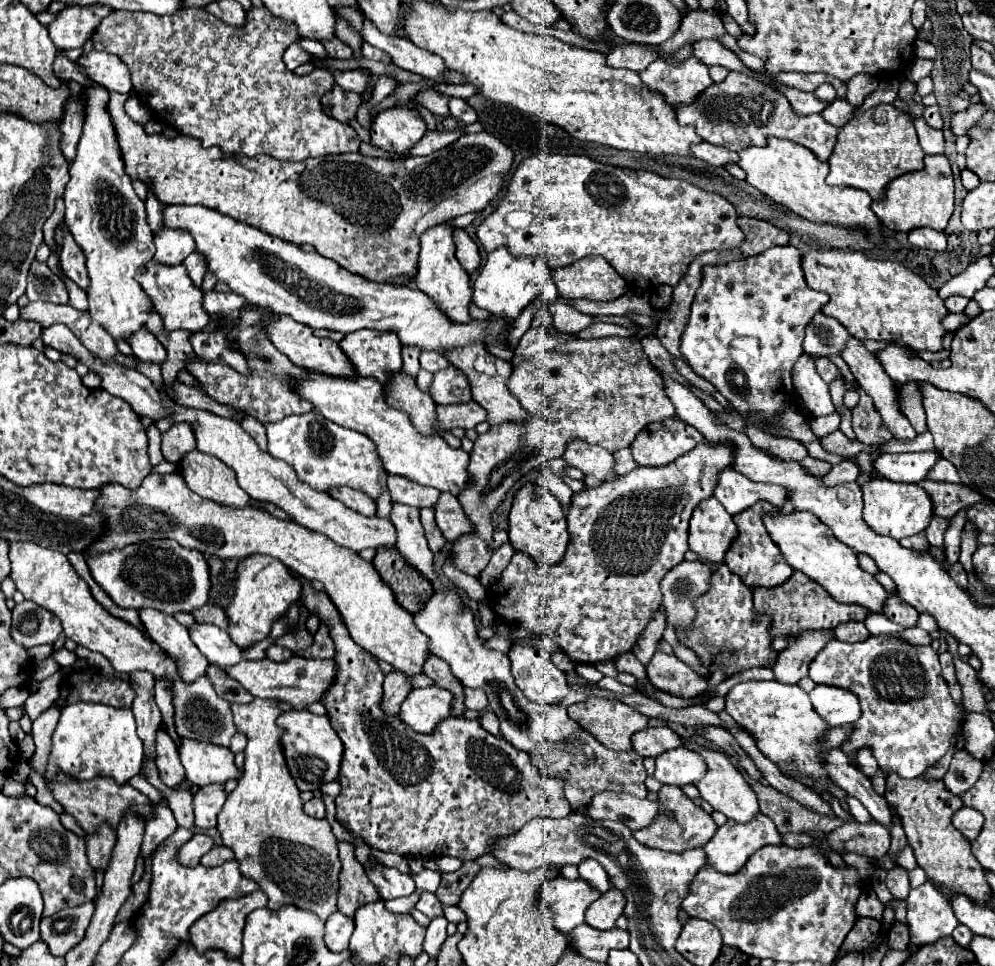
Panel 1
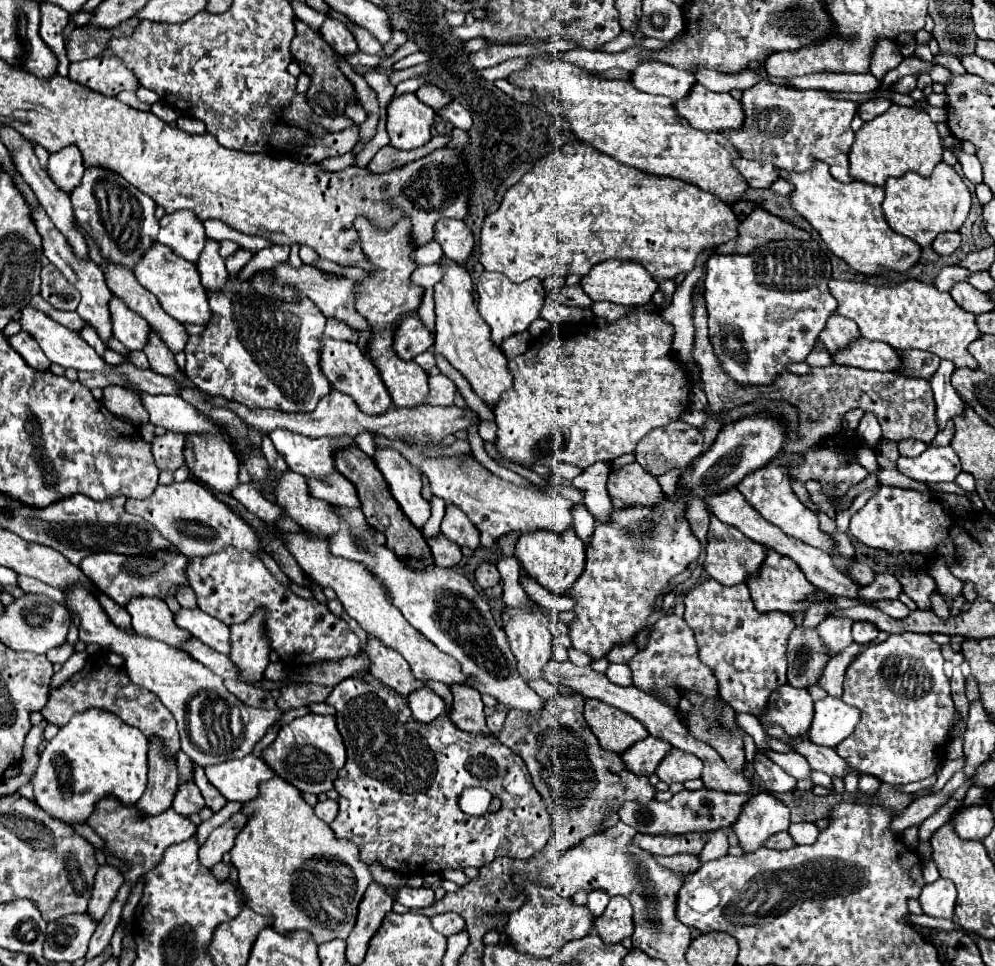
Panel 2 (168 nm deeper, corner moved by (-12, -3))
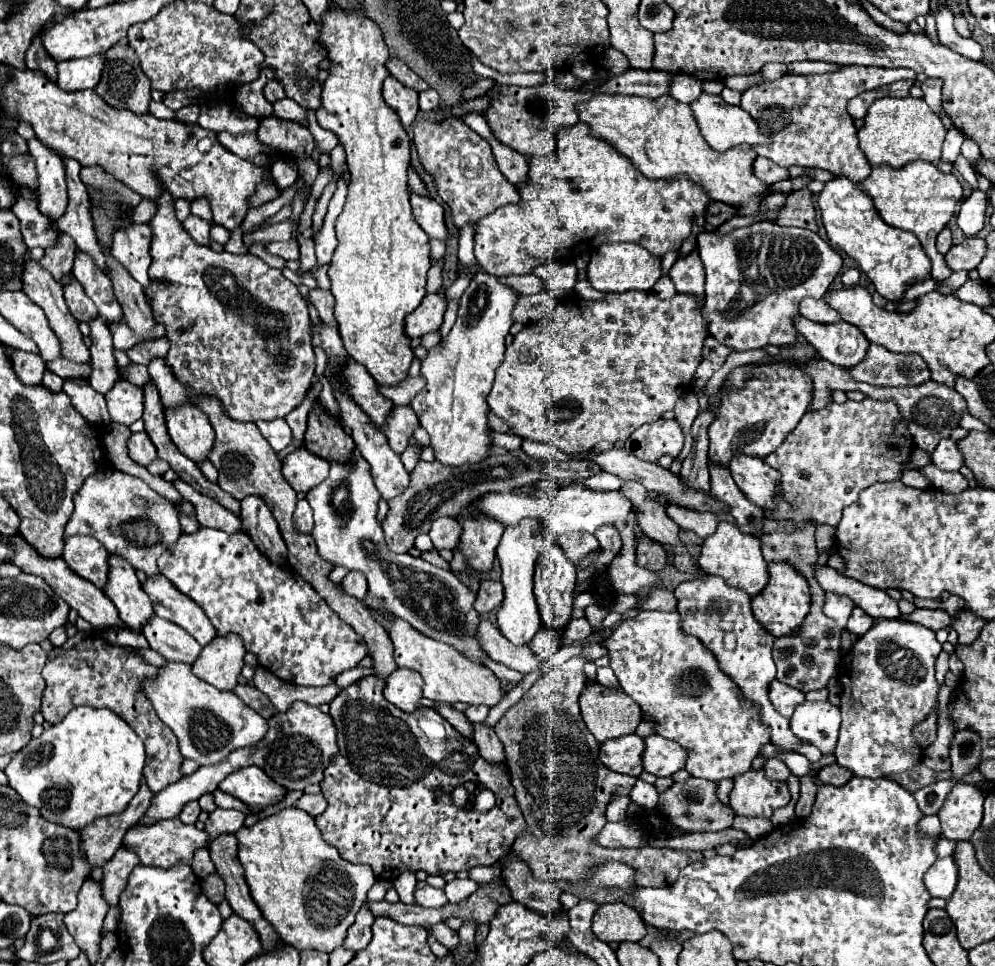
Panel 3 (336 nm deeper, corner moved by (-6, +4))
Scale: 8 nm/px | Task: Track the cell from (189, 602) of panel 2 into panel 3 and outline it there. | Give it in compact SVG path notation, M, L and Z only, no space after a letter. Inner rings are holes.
M102 470L88 476L82 488L74 496L74 512L66 524L66 538L84 534L96 538L108 552L126 558L136 570L146 572L148 576L156 576L158 572L158 556L166 552L178 536L182 536L178 512L172 502L156 494L148 484L136 476L118 472L118 470ZM134 496L144 496L152 502L150 508L138 508L132 504Z

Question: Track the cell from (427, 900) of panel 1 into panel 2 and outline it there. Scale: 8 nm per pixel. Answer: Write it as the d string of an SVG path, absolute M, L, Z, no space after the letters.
M444 913L444 915L434 915L432 919L432 927L442 933L444 937L450 937L454 933L464 931L464 919L460 919L460 915L452 915L452 913Z

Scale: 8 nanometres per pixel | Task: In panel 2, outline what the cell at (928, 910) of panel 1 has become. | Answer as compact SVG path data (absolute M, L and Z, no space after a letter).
M938 879L934 883L928 883L920 895L920 905L926 915L932 917L954 917L954 905L956 905L956 887L950 879Z

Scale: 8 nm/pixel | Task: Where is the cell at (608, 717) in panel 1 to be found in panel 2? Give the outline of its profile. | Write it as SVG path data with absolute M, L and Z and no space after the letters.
M596 699L586 701L584 717L598 737L600 747L606 751L622 753L636 741L648 737L648 731L644 731L642 723L636 721L632 715L616 707L608 707L606 703L600 703Z

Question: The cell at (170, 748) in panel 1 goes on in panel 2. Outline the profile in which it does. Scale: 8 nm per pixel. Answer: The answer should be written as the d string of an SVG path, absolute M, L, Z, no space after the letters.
M194 781L178 787L176 799L174 799L174 803L172 803L172 809L174 809L178 815L188 817L188 815L198 813L198 811L204 809L204 807L206 807L204 797L200 795L200 789L196 787Z

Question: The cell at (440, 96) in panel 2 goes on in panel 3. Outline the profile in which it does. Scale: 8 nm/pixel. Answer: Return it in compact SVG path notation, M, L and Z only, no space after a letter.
M396 58L388 60L386 68L390 70L390 74L392 74L394 78L398 78L402 84L406 84L408 88L412 88L412 90L416 90L416 92L422 92L422 90L428 90L428 88L430 88L420 76L416 76L416 72L412 72L404 62L398 62Z

